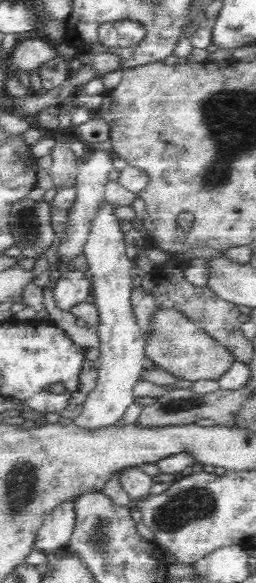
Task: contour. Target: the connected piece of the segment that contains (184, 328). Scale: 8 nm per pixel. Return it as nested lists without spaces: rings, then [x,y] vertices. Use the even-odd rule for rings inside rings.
[[[173,309],[158,311],[152,318],[151,333],[148,335],[145,356],[155,367],[180,379],[218,381],[236,363],[236,358],[219,342],[207,336],[201,328],[187,320],[181,312]]]

